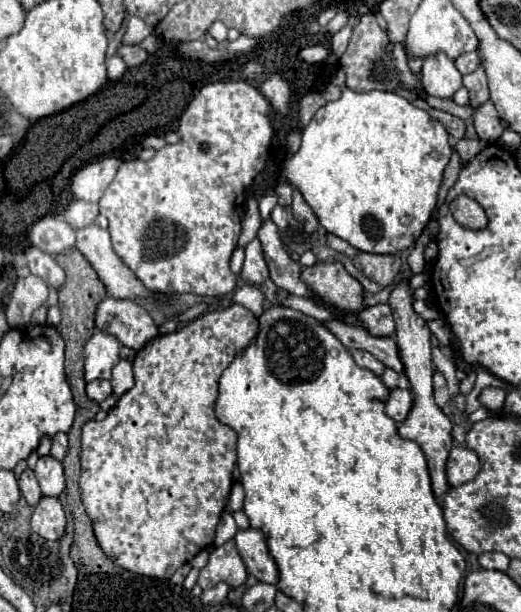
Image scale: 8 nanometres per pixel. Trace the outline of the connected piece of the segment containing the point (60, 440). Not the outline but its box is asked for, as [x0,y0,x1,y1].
[51,434,69,460]

